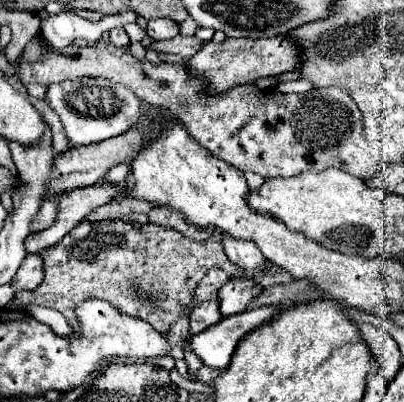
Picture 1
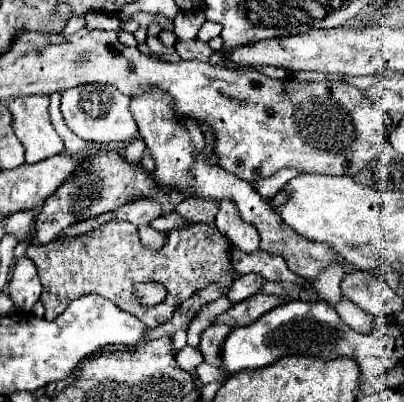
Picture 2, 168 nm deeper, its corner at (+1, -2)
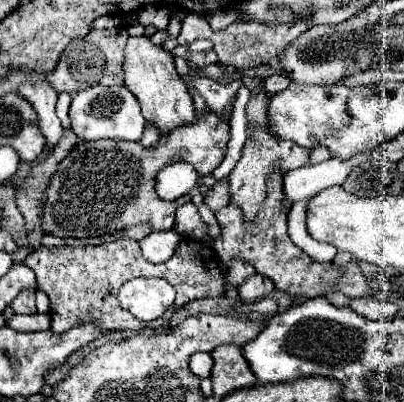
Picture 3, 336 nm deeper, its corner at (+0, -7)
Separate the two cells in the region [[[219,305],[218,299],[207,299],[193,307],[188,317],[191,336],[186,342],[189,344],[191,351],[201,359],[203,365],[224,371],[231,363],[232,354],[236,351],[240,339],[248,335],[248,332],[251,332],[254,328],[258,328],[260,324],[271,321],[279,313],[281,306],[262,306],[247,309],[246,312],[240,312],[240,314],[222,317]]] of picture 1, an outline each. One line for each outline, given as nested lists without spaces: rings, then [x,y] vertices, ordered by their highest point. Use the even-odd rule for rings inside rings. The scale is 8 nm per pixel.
[[[207,299],[193,307],[188,317],[191,335],[200,334],[221,320],[222,314],[220,314],[219,305],[218,299]]]
[[[280,305],[262,306],[222,317],[200,334],[191,335],[186,342],[203,365],[224,371],[231,363],[232,354],[240,339],[260,324],[271,321],[280,309]]]

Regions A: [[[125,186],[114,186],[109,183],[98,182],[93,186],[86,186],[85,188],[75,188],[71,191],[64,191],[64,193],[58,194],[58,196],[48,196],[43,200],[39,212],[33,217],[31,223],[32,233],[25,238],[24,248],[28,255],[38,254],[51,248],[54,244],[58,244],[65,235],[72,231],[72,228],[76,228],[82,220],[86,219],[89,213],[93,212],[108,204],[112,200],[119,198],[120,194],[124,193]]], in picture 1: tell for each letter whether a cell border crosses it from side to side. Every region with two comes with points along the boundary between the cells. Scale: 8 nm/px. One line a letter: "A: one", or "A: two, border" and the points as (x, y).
A: two, border (57, 196), (58, 214), (55, 220), (48, 227), (33, 232)

